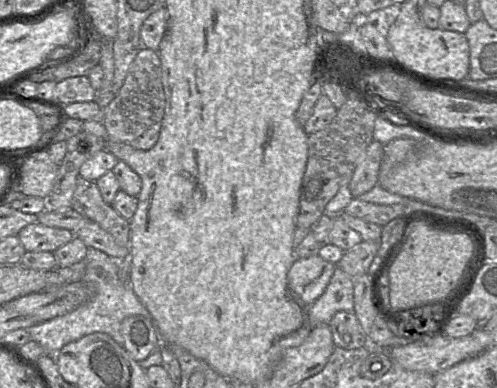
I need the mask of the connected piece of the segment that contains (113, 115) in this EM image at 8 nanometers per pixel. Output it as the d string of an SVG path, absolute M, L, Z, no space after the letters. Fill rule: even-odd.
M142 47L129 67L119 92L109 105L102 109L101 121L110 140L128 144L139 150L149 150L158 140L164 106L160 57L157 51Z

